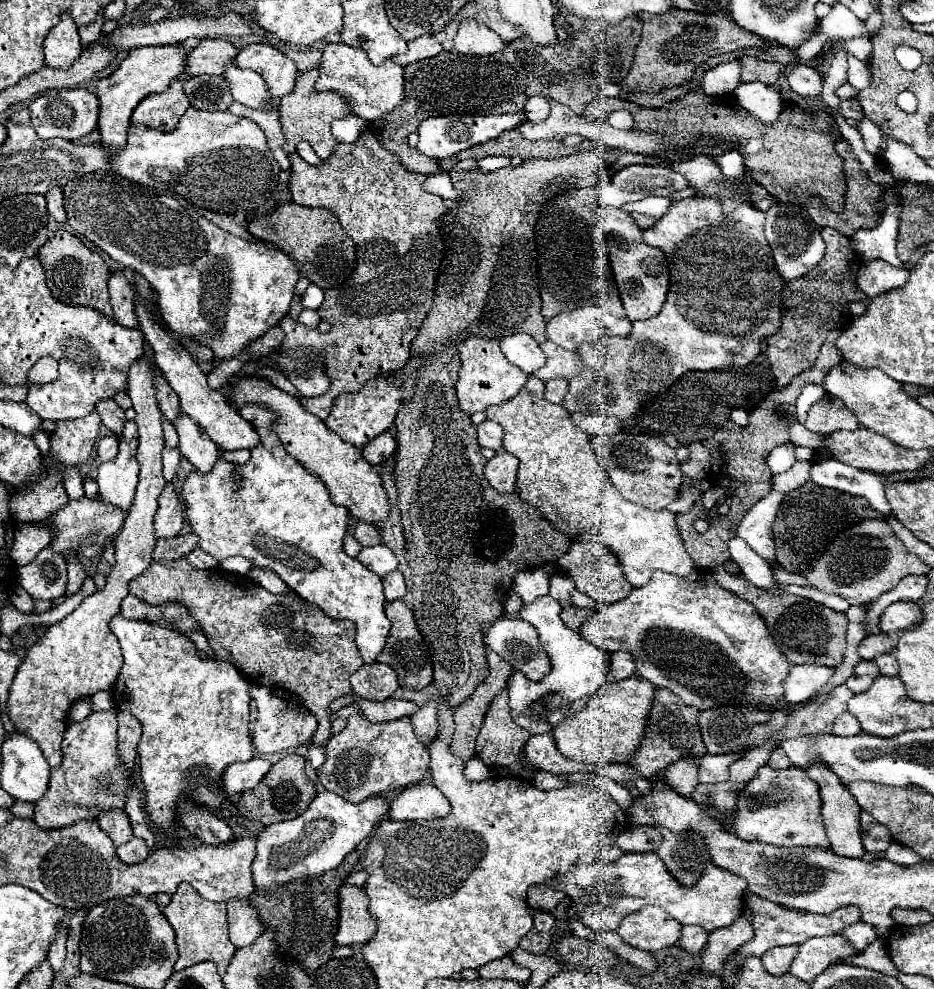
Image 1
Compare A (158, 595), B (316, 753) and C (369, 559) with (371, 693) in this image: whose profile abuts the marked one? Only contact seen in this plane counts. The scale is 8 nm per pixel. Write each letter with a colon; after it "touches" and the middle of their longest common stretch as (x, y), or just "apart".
A: touches (360, 695)
B: apart
C: apart

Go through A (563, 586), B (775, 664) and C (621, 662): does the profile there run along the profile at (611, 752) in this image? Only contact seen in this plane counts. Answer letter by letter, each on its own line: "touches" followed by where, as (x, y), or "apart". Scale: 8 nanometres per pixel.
A: touches (598, 688)
B: touches (649, 681)
C: touches (622, 680)

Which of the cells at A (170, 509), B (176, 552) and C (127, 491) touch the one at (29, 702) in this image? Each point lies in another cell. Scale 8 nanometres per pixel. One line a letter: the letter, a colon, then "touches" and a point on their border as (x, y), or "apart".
A: touches (156, 511)
B: touches (152, 549)
C: touches (137, 463)

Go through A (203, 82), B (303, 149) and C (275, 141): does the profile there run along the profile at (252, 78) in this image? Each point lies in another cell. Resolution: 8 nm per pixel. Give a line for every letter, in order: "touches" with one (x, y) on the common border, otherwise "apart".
A: touches (228, 88)
B: apart
C: touches (251, 106)

